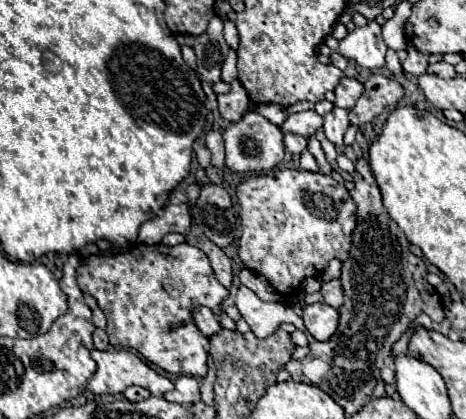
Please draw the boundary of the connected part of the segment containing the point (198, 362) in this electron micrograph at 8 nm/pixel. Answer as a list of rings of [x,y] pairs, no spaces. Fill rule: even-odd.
[[[134,244],[126,252],[116,256],[88,256],[86,264],[76,268],[76,278],[82,292],[92,294],[98,300],[98,306],[106,314],[108,326],[106,334],[112,346],[134,348],[148,362],[160,366],[162,370],[180,370],[180,374],[188,376],[206,376],[206,360],[208,360],[208,340],[200,334],[194,324],[192,310],[194,306],[220,306],[222,300],[228,298],[228,290],[216,280],[214,270],[210,266],[208,256],[190,244],[164,246],[164,244]]]

